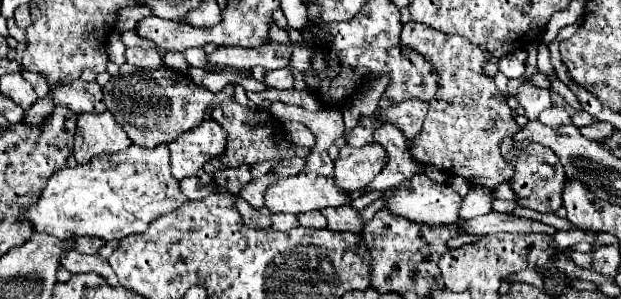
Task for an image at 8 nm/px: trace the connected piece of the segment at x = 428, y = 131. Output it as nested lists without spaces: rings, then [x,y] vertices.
[[[416,21],[404,25],[400,43],[406,49],[418,51],[438,71],[438,91],[434,99],[428,101],[428,115],[422,131],[410,141],[412,159],[426,167],[436,167],[446,175],[460,175],[470,185],[498,187],[510,181],[514,165],[502,159],[500,143],[520,127],[494,79],[486,77],[482,71],[488,61],[486,53],[462,35],[446,35]]]

